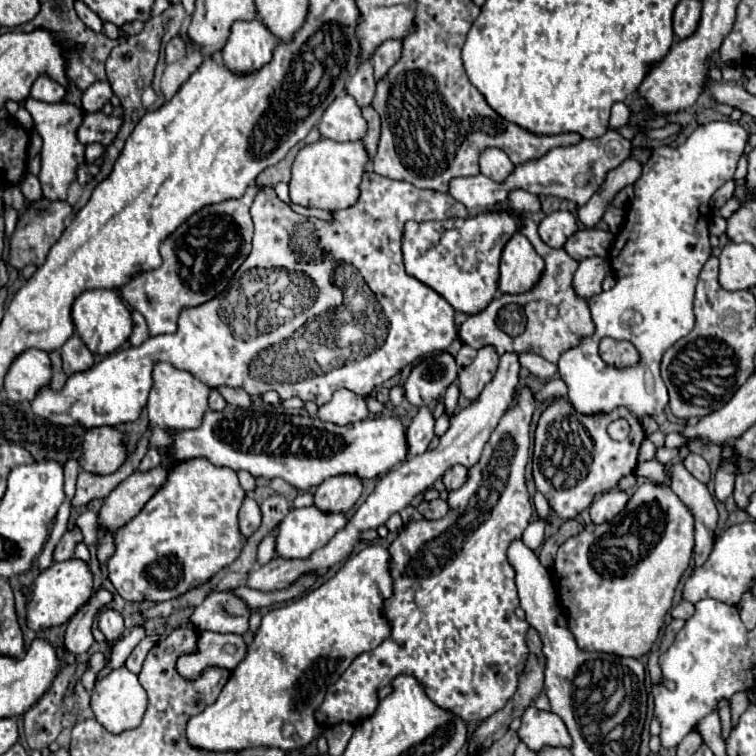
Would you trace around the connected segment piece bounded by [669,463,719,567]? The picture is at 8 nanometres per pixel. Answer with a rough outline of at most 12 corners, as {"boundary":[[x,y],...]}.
{"boundary":[[681,463],[669,487],[695,519],[695,567],[707,561],[719,519],[707,485]]}

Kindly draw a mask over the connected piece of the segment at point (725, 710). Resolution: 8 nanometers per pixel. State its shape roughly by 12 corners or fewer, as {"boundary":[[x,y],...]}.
{"boundary":[[725,699],[719,702],[718,713],[725,740],[731,730],[731,707]]}

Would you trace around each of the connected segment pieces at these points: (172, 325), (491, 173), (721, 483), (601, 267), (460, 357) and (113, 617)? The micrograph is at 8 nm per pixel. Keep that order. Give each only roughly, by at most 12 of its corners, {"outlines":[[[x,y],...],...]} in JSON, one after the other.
{"outlines":[[[257,191],[207,205],[117,289],[149,335],[223,293],[251,251]],[[487,147],[479,157],[481,173],[505,179],[515,165],[505,151]],[[723,461],[715,473],[714,495],[725,501],[733,493],[733,461]],[[583,259],[573,287],[589,297],[603,291],[609,273],[607,259]],[[463,345],[457,353],[457,365],[469,365],[477,351]],[[113,609],[99,615],[99,629],[115,643],[125,633],[123,617]]]}

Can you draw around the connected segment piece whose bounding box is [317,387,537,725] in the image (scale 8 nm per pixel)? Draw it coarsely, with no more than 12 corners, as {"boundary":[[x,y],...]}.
{"boundary":[[519,387],[449,515],[389,545],[393,631],[327,689],[355,725],[399,673],[469,723],[515,695],[505,553],[533,515]]}

